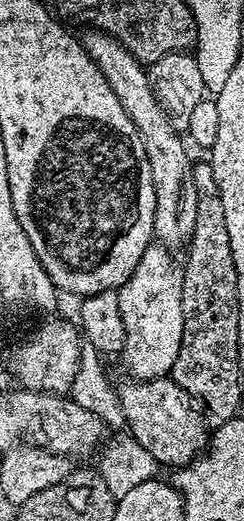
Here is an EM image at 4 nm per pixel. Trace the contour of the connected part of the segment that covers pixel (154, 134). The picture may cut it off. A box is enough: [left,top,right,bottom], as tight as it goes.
[80,32,197,252]

